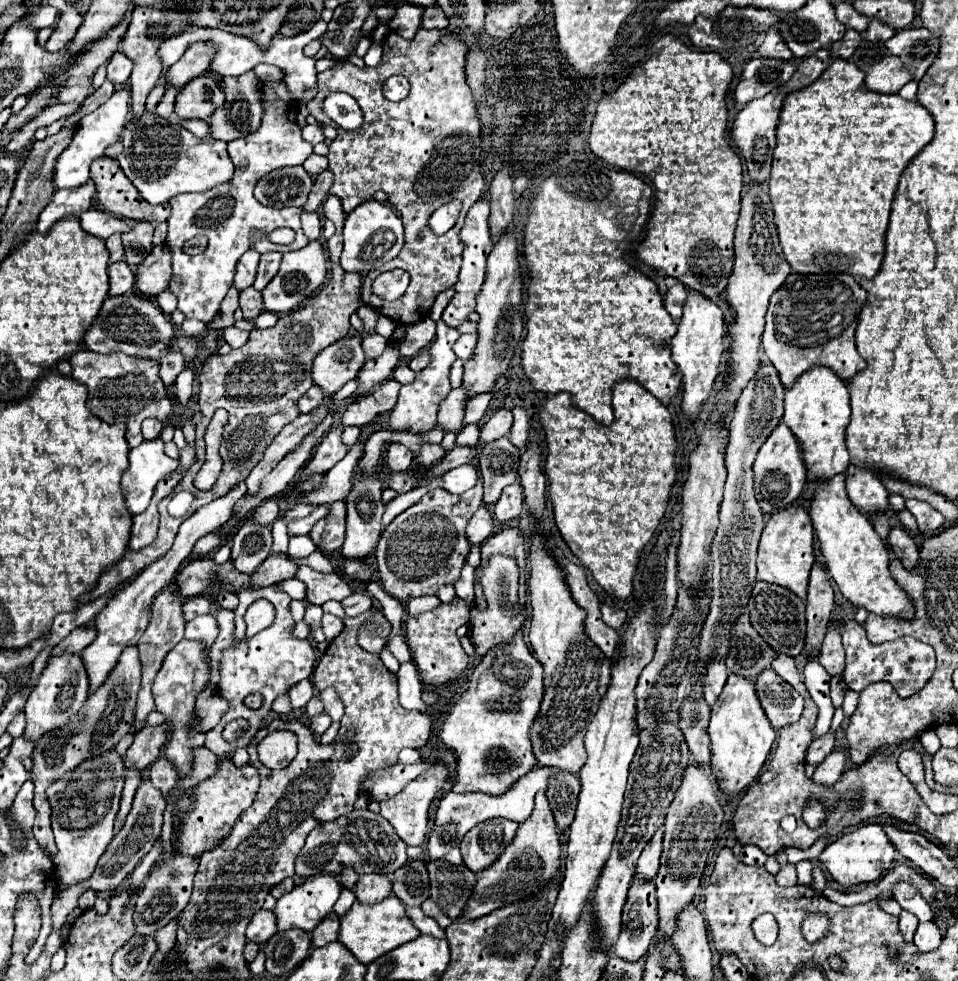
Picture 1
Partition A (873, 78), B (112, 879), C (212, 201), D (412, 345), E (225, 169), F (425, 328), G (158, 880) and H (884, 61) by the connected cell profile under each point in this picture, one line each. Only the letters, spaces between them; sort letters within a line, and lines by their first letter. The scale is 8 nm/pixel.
A H
B
C
D F
E
G

